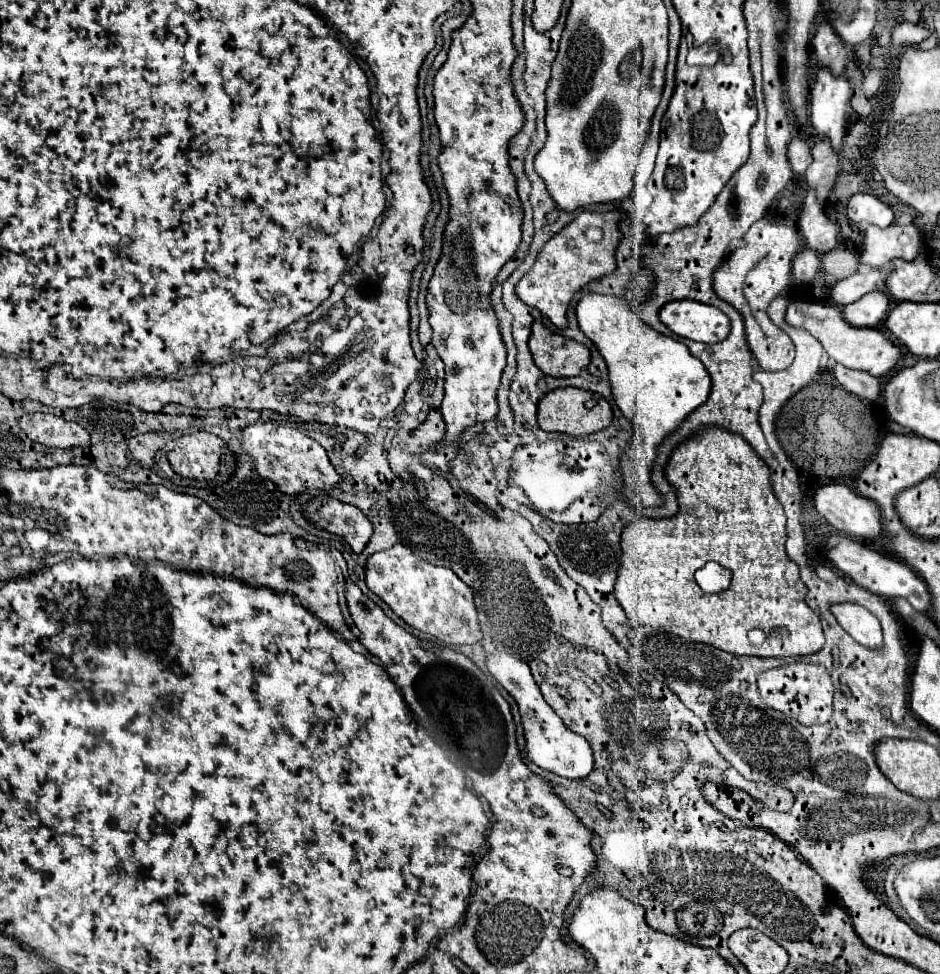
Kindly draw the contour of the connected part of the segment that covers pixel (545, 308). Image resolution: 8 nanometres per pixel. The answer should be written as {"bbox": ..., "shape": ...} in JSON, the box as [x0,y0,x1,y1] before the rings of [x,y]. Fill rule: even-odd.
{"bbox":[516,212,622,328],"shape":[[[580,212],[570,224],[566,224],[546,246],[540,250],[530,272],[518,282],[516,294],[522,302],[538,308],[546,314],[556,328],[566,328],[566,308],[572,296],[588,282],[598,280],[616,268],[614,250],[622,238],[618,220],[622,212]],[[616,214],[616,216],[614,216]]]}

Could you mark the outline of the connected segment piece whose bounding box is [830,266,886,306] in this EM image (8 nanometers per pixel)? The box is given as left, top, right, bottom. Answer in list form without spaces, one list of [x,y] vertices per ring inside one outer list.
[[[858,266],[856,274],[834,284],[834,288],[830,290],[830,298],[834,300],[834,304],[846,306],[846,304],[852,304],[854,300],[860,300],[864,294],[872,290],[886,290],[884,280],[886,280],[884,270],[870,268],[870,266]]]

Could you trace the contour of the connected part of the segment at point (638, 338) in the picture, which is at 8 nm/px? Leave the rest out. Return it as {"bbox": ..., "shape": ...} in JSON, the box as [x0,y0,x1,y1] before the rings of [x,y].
{"bbox":[576,294,712,508],"shape":[[[586,294],[576,306],[576,318],[580,330],[596,344],[606,360],[614,402],[634,428],[632,442],[620,454],[620,470],[626,484],[624,496],[638,508],[652,508],[662,502],[650,482],[650,464],[656,448],[692,410],[706,402],[712,388],[710,374],[704,364],[690,354],[686,344],[654,332],[622,298]]]}

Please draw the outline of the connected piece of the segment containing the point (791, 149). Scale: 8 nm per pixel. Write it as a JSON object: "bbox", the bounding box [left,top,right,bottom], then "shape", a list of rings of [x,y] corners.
{"bbox":[788,138,812,174],"shape":[[[792,138],[790,146],[788,146],[788,158],[790,158],[790,166],[796,174],[804,174],[804,170],[810,166],[812,158],[810,158],[810,146],[806,140],[802,138]]]}

